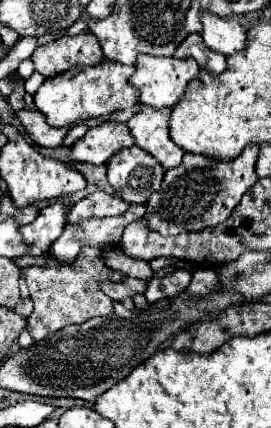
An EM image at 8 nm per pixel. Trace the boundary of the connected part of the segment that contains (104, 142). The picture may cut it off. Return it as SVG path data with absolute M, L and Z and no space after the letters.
M104 121L88 129L88 133L72 145L72 161L102 165L120 149L132 145L134 145L134 137L130 135L126 123Z

